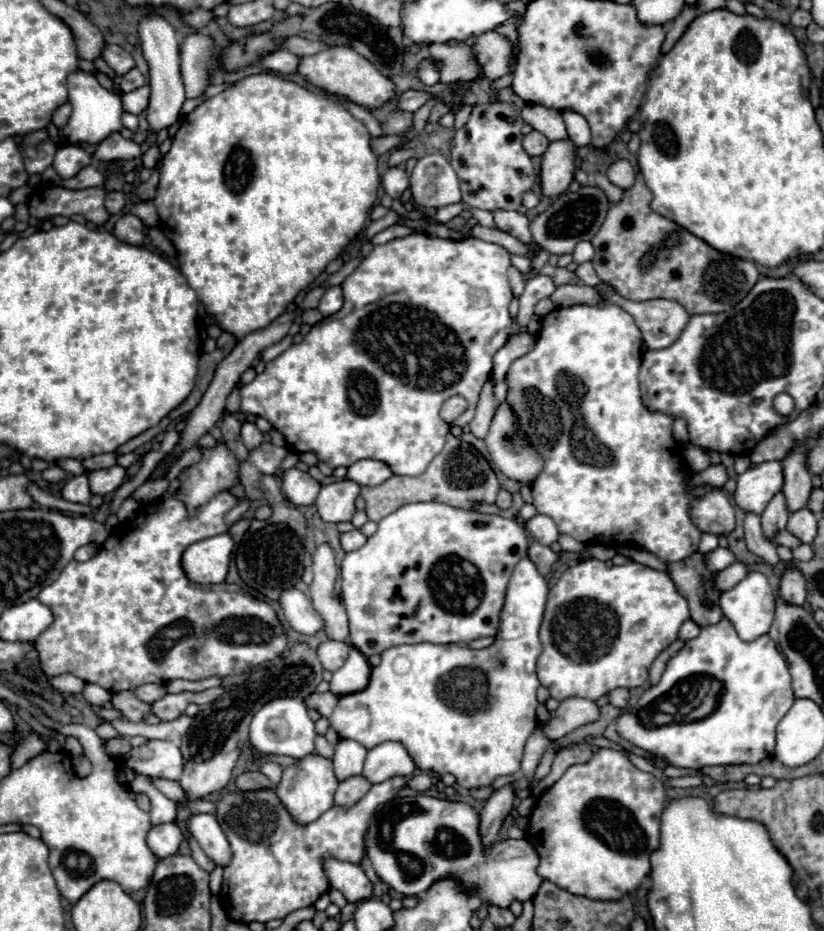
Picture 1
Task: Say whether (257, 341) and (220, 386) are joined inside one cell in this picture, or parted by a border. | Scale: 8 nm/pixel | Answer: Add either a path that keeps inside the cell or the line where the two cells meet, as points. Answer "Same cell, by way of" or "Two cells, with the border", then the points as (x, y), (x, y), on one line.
Same cell, by way of (237, 367)

